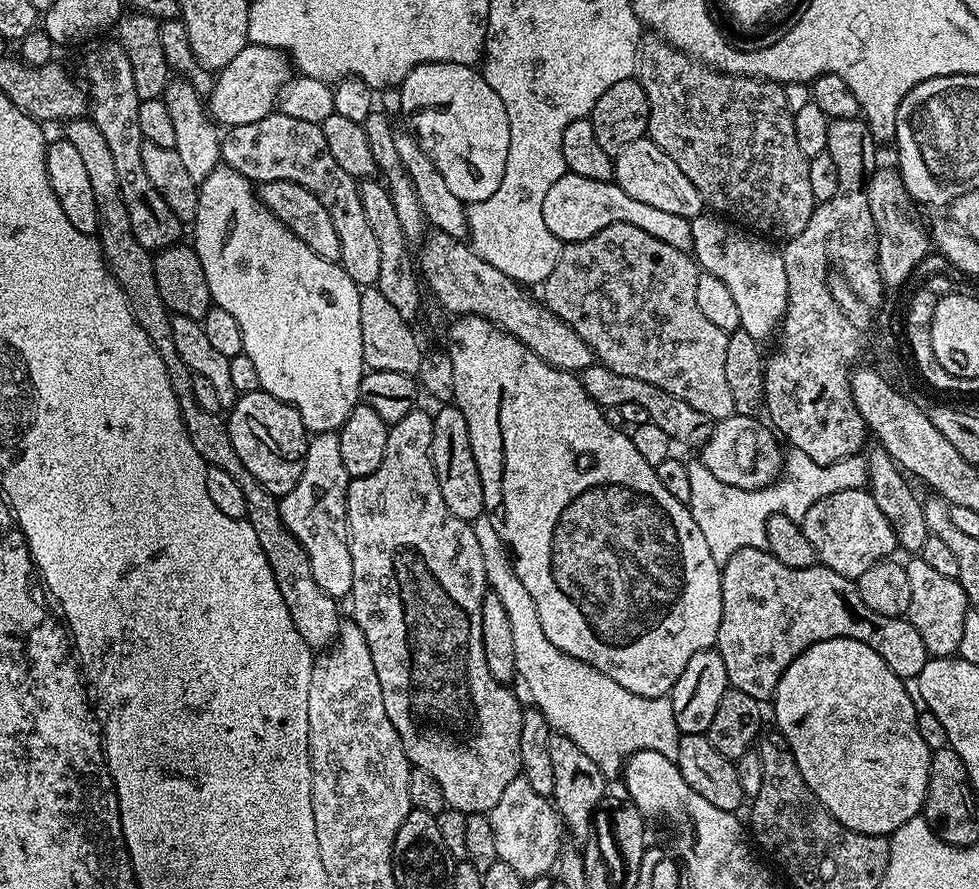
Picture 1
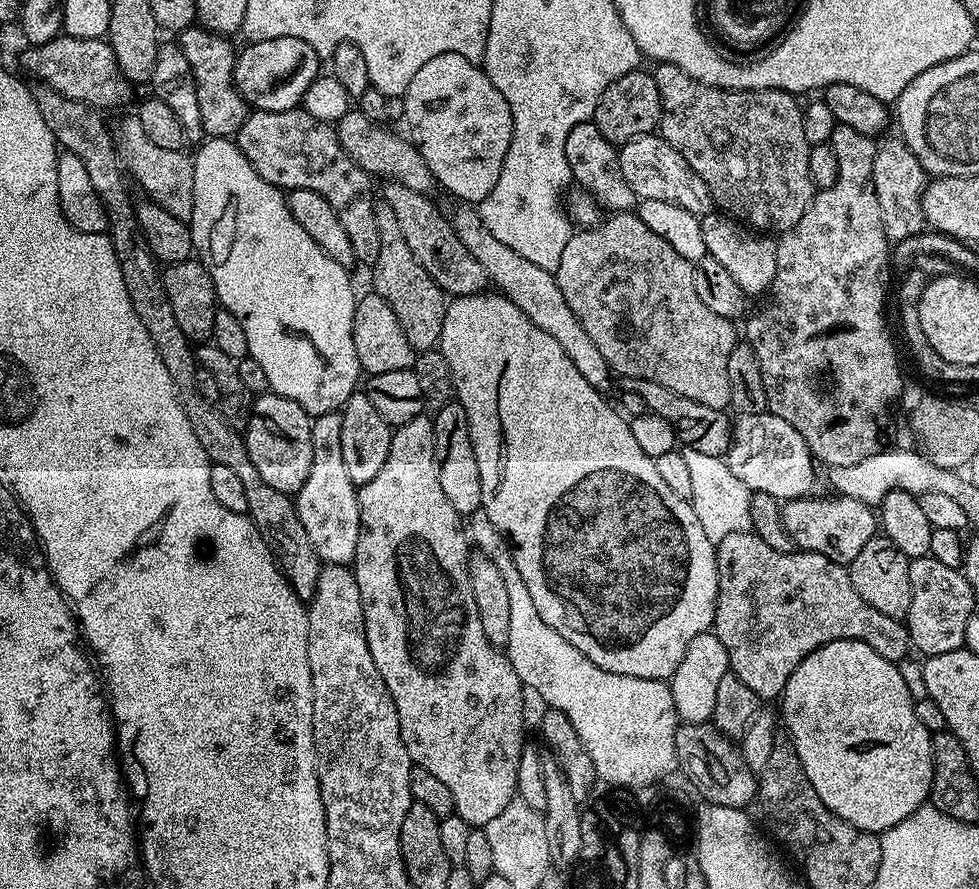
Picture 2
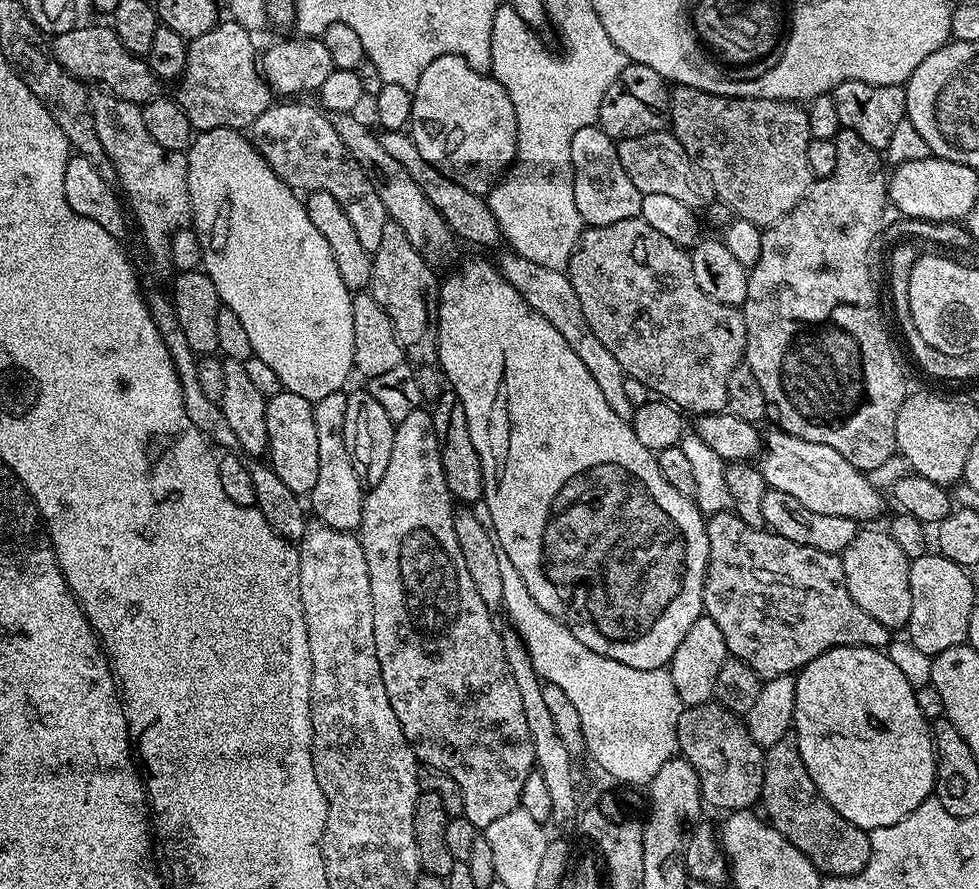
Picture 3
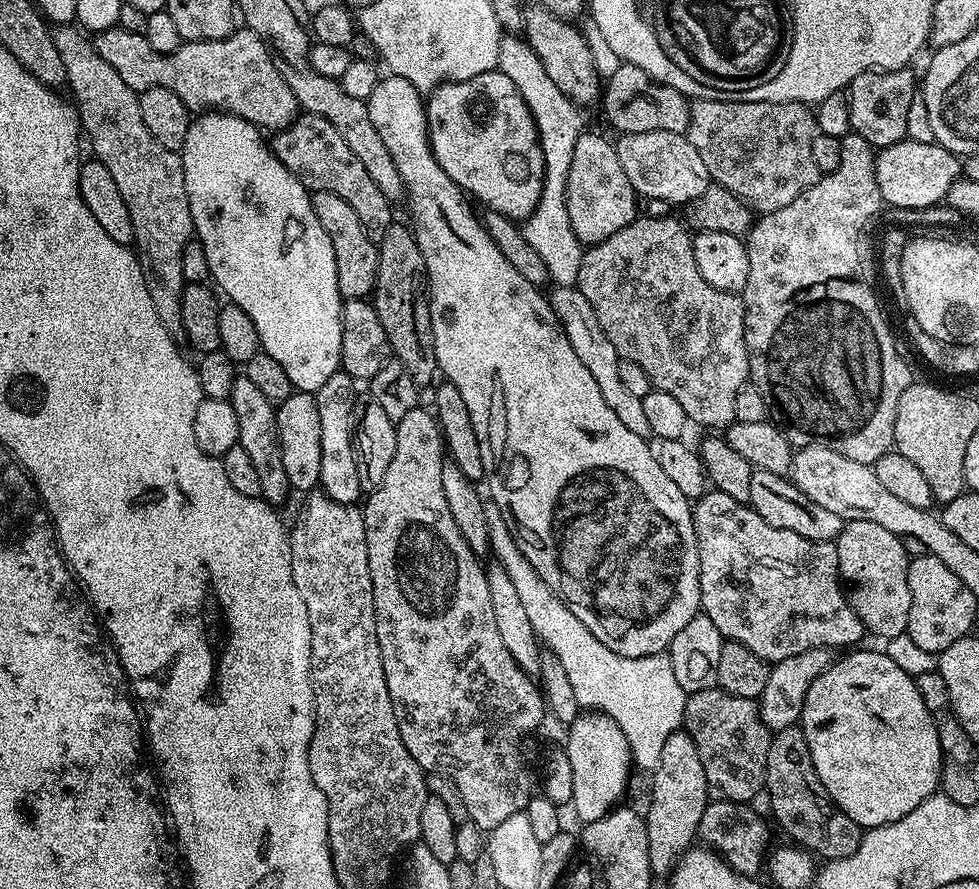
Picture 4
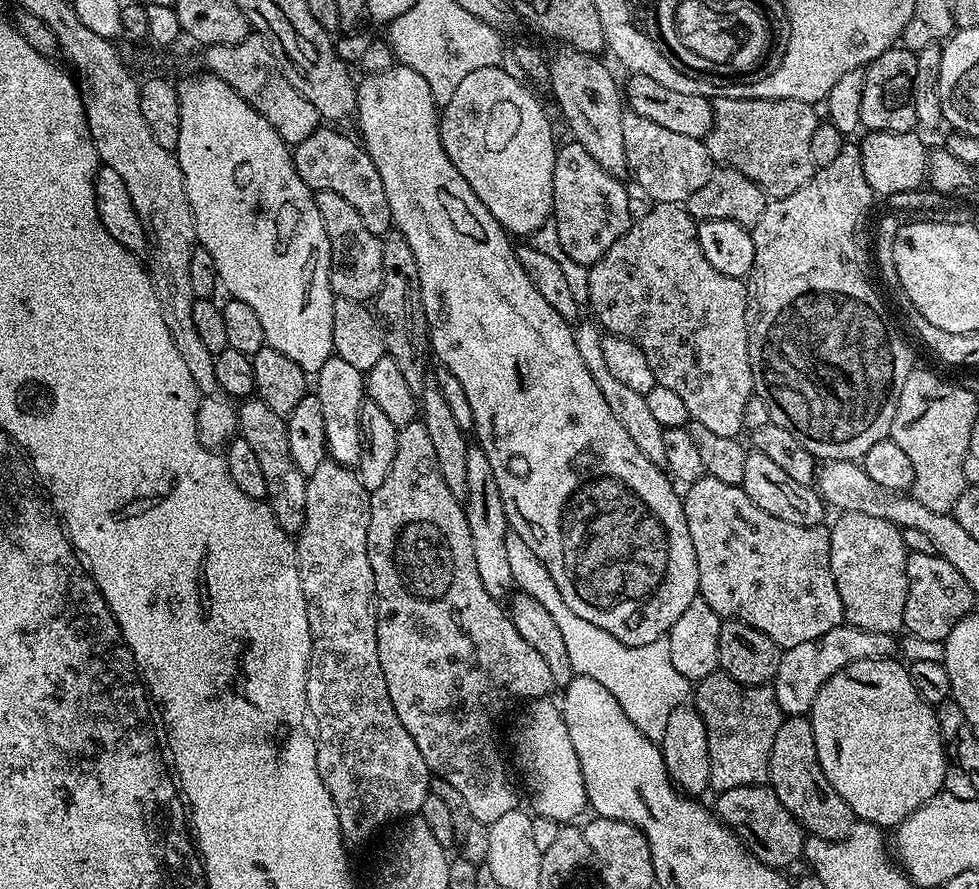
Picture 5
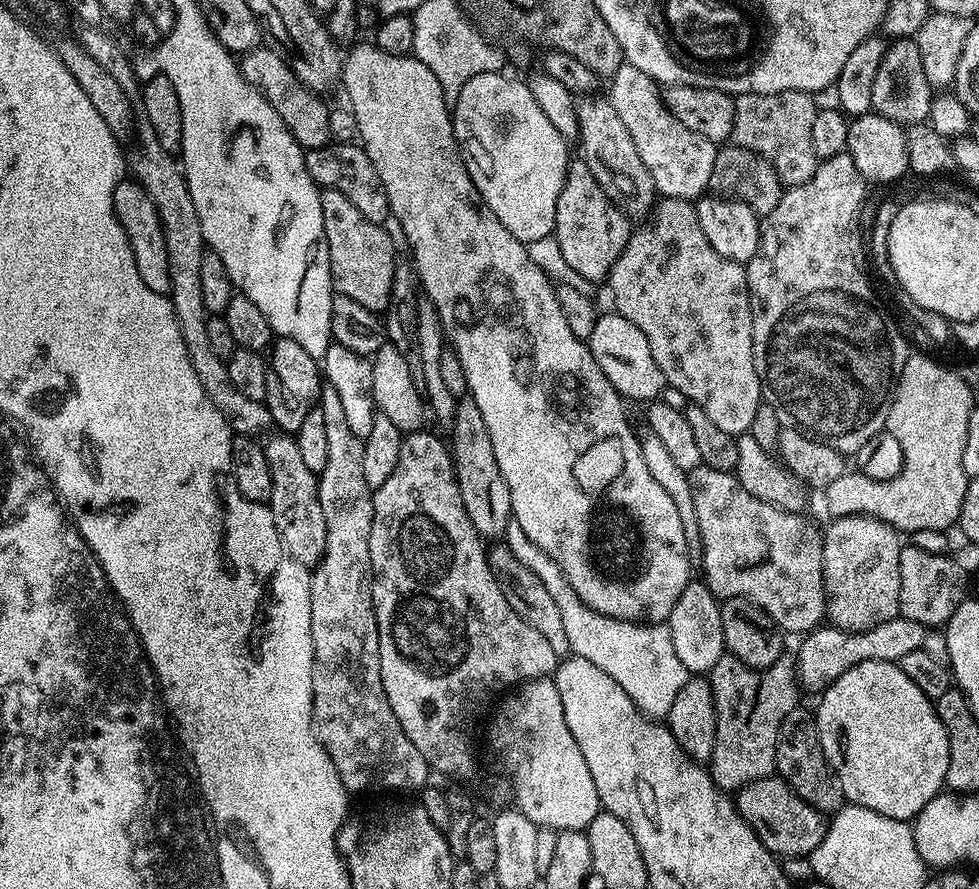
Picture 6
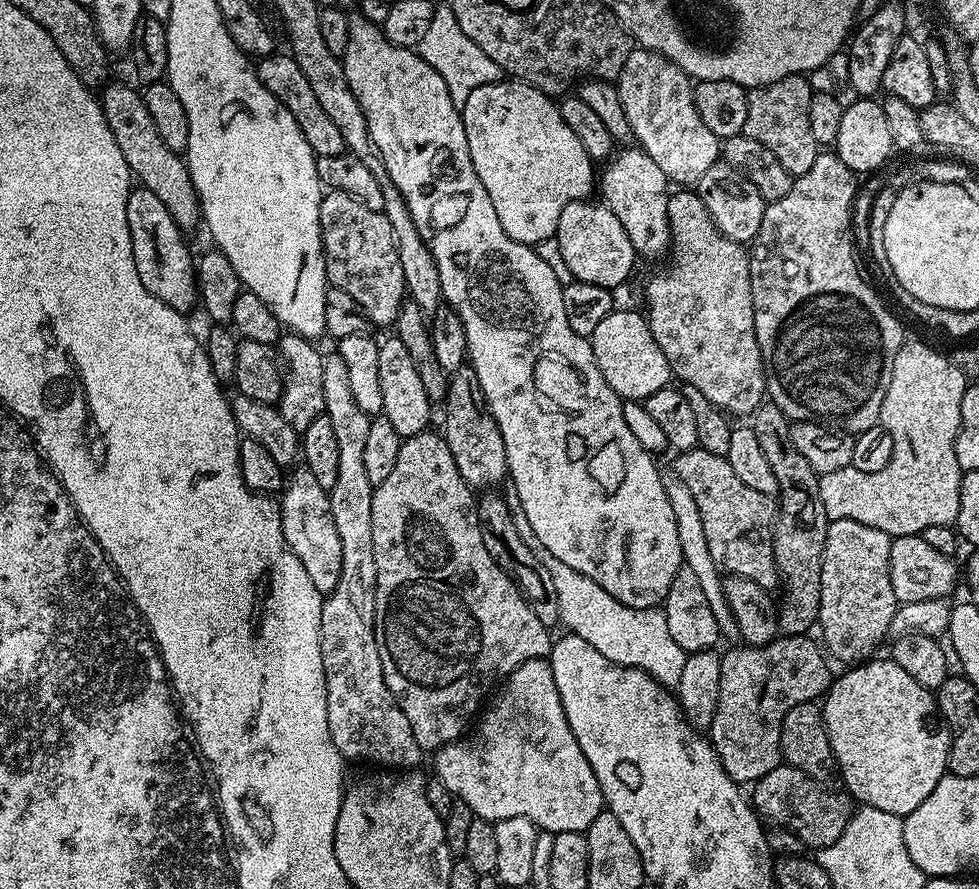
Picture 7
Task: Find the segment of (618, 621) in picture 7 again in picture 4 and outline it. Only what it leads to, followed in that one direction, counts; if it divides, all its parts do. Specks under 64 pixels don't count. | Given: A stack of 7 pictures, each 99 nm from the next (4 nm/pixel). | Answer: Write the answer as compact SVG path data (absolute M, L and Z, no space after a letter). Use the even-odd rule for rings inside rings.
M488 502L484 509L486 526L490 530L491 553L510 576L510 582L514 582L522 607L530 618L530 626L534 626L536 631L537 640L558 658L558 662L562 662L570 678L570 686L574 686L574 698L578 698L581 709L599 710L614 718L622 734L626 734L633 765L637 769L655 770L658 758L662 758L662 746L666 746L666 738L681 731L689 697L689 693L678 686L678 678L674 678L674 666L670 666L667 652L642 658L626 658L602 646L602 642L598 642L598 638L594 638L594 634L590 634L590 630L586 630L586 626L582 626L574 614L570 614L567 606L552 593L550 586L538 578L534 566L526 562L498 506Z

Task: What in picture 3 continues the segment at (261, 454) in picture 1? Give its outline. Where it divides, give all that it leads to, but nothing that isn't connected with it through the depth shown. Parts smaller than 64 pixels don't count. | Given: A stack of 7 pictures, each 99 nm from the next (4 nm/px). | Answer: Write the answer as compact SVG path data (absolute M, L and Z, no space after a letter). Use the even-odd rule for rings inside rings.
M285 392L267 397L266 434L268 435L267 463L290 486L297 496L307 497L318 482L318 438L314 427L313 401L302 398L302 394Z

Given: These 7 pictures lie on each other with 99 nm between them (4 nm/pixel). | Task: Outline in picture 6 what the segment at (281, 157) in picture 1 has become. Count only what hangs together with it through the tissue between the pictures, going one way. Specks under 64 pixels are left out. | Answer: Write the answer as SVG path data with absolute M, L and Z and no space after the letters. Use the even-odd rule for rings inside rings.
M330 142L321 148L310 148L304 153L306 170L310 178L321 189L338 190L338 194L346 194L350 203L370 222L381 226L389 223L392 207L386 198L386 186L382 186L382 178L378 178L378 170L374 170L374 162L365 154L359 143L336 144Z

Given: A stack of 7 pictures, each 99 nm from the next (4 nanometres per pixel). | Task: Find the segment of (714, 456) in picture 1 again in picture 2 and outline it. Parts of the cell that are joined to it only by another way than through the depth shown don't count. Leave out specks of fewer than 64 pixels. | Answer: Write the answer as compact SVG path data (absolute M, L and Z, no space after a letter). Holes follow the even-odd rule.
M769 411L746 414L733 423L732 435L732 445L728 447L726 453L728 469L730 474L734 474L734 478L738 478L738 482L748 487L749 492L765 492L781 502L808 498L813 495L812 487L816 484L816 476L812 473L814 457L812 451L806 446L802 434L798 434L798 430L790 426L790 422L785 422L783 418L778 418Z

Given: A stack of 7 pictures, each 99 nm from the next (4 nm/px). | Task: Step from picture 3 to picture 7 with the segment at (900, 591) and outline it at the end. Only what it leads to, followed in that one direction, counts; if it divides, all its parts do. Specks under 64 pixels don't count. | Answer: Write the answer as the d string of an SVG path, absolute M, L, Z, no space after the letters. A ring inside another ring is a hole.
M853 520L831 521L826 530L826 546L822 554L822 574L820 575L818 632L820 628L821 634L824 635L822 644L827 655L833 661L834 659L841 660L844 666L867 661L875 653L872 651L888 636L890 622L898 607L894 586L890 586L890 546L892 542L893 537L887 536L882 530L874 530L874 526L862 526L862 522Z

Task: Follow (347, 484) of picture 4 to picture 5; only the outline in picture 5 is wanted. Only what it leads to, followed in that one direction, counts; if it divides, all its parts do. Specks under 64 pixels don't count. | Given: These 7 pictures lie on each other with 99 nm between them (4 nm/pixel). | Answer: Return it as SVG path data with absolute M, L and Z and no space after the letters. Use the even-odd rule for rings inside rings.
M335 354L322 362L322 370L314 373L314 394L322 406L322 418L326 418L326 442L328 455L337 464L355 469L362 454L362 430L360 429L360 411L366 399L364 391L365 373L350 366L343 358Z

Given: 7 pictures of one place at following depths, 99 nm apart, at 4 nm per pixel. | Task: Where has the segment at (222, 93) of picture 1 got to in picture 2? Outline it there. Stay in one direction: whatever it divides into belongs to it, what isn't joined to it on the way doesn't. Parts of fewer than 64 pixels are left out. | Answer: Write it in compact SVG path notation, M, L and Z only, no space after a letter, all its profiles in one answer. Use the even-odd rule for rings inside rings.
M270 38L253 40L239 49L234 66L234 82L249 106L258 112L281 112L301 107L310 82L321 75L322 58L302 38Z

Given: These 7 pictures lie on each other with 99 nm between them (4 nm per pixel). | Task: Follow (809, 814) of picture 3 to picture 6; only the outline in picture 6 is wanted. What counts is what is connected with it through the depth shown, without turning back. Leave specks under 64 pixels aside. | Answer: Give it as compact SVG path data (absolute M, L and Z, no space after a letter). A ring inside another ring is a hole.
M804 706L790 710L778 730L776 772L781 780L785 780L805 802L814 806L820 813L832 814L841 807L840 790L829 769L828 759L824 756L822 742L818 738L816 717L809 709L807 712Z

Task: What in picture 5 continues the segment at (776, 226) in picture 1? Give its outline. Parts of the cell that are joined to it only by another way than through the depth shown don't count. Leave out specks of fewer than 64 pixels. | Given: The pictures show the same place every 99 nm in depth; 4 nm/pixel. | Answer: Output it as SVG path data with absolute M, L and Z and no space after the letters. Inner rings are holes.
M722 98L712 100L714 122L704 137L703 142L708 154L717 165L738 170L746 178L750 178L773 200L781 200L794 190L806 186L816 173L814 158L810 158L810 142L818 123L816 108L806 102L798 102L794 98Z

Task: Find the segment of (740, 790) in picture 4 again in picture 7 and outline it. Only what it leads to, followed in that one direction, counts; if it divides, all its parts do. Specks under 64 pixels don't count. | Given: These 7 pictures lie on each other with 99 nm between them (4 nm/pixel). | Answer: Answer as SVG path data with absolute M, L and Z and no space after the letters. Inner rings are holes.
M780 634L760 648L729 647L732 649L720 657L718 710L714 714L710 739L726 774L741 786L761 780L781 764L782 718L786 718L794 706L811 704L823 697L829 687L829 661L821 645L817 641L816 645L812 638L808 634Z

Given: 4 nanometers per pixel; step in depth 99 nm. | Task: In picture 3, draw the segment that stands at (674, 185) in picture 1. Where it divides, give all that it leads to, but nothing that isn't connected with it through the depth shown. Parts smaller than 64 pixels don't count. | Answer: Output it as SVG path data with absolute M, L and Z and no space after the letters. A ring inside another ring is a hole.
M671 131L626 138L617 143L616 149L622 162L622 170L630 174L630 182L634 182L634 186L638 186L638 190L644 195L666 194L668 197L678 198L679 202L695 210L707 209L716 200L716 192L708 176L697 168L695 160L688 157L686 150Z

